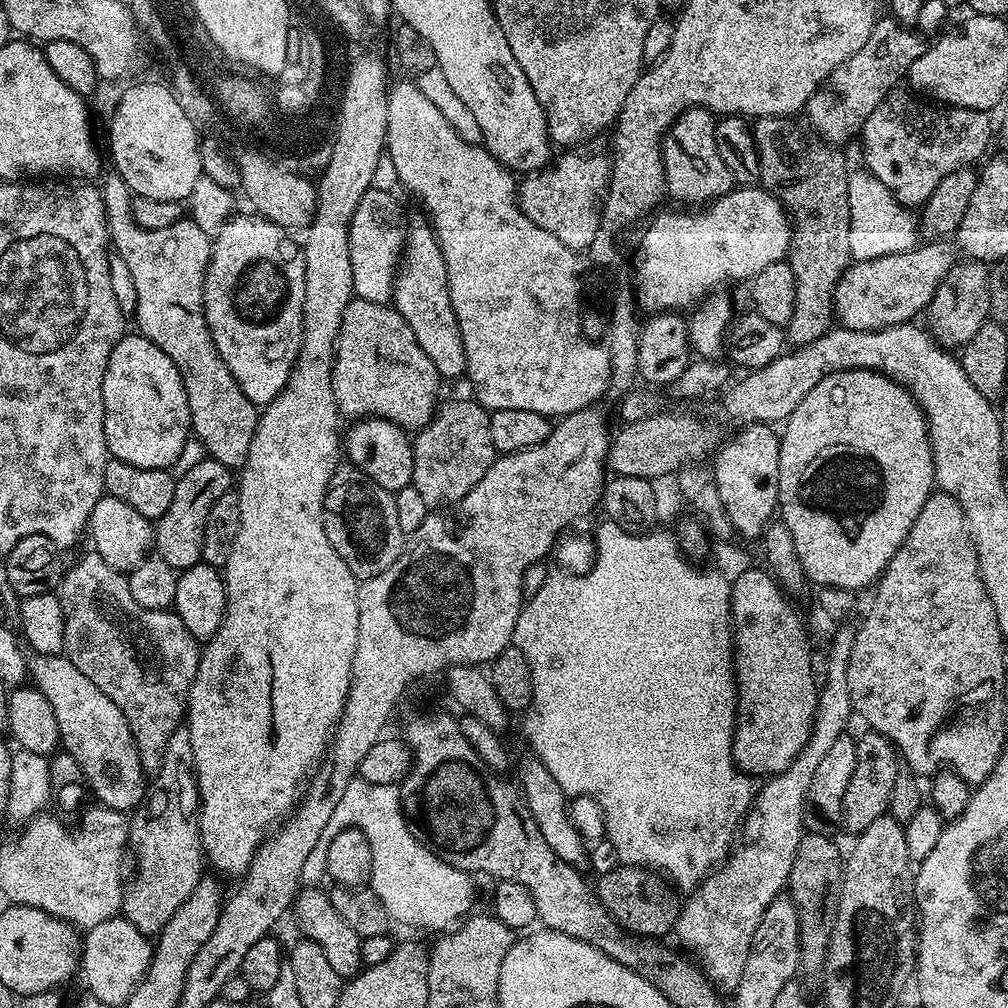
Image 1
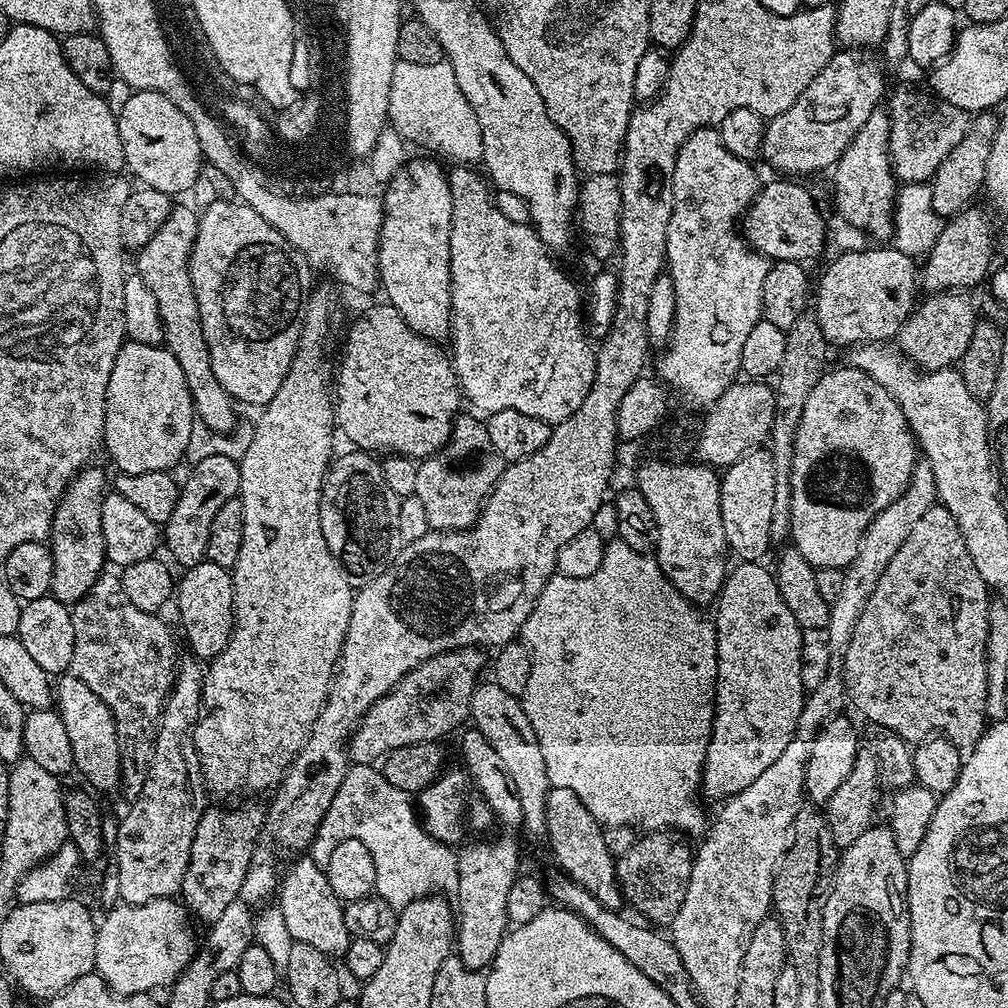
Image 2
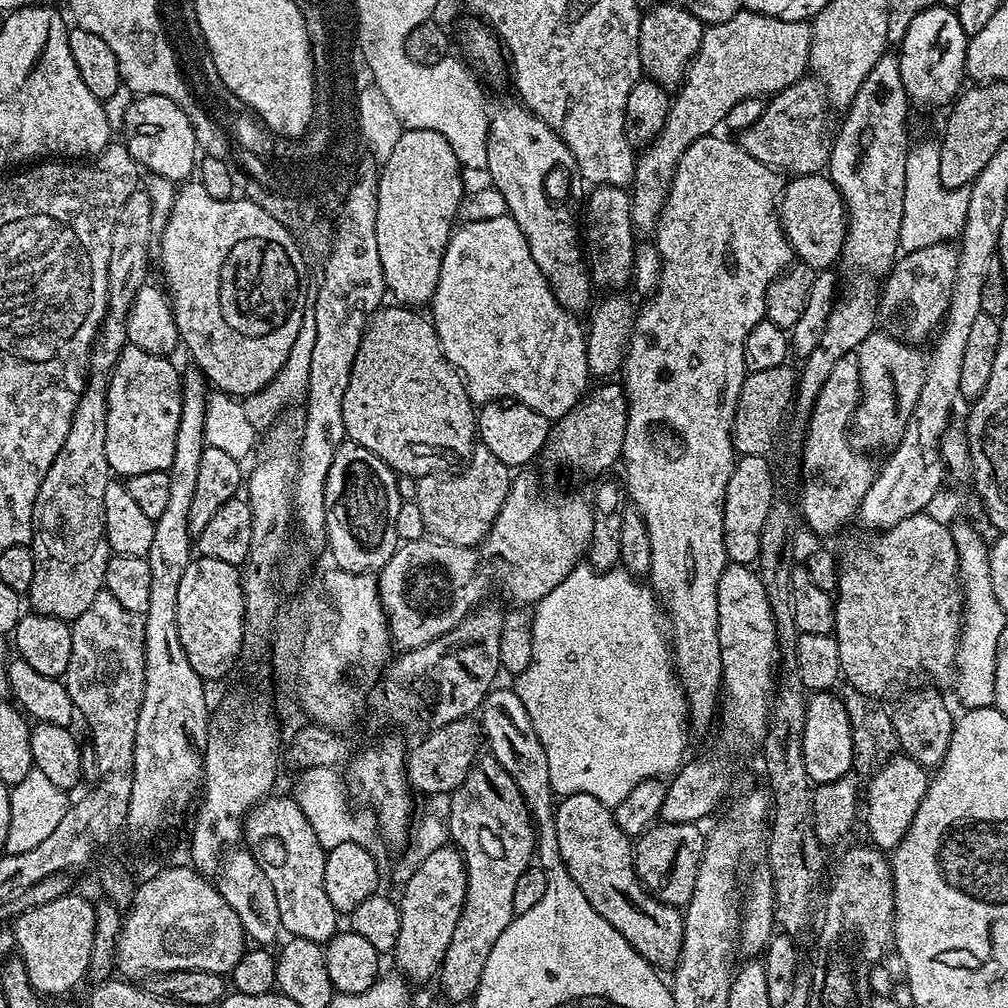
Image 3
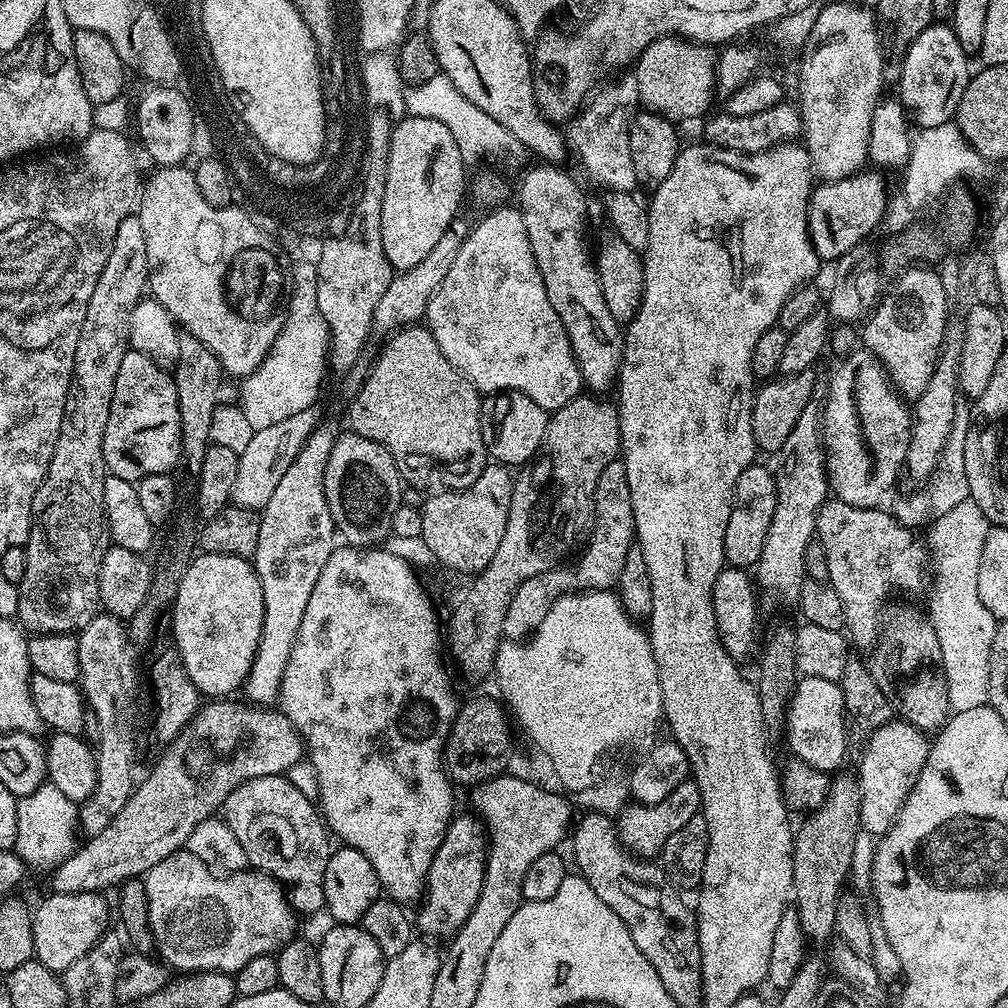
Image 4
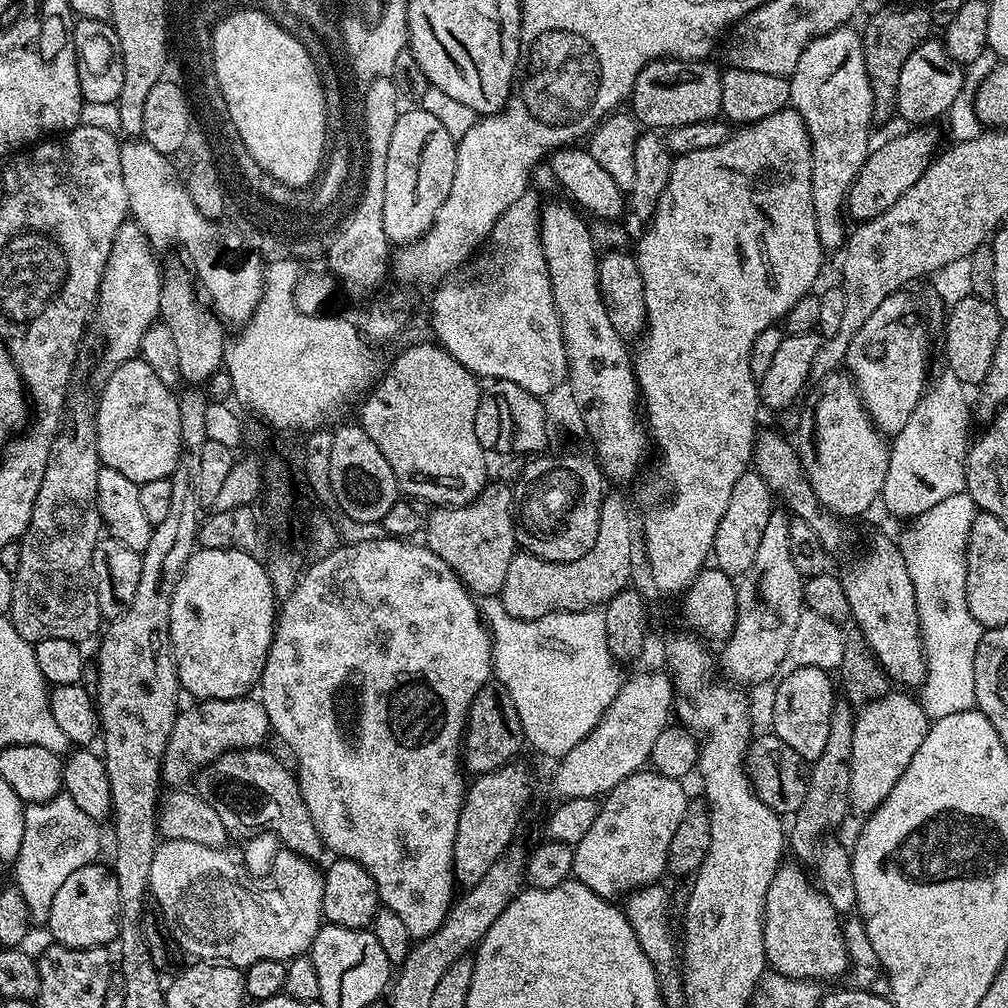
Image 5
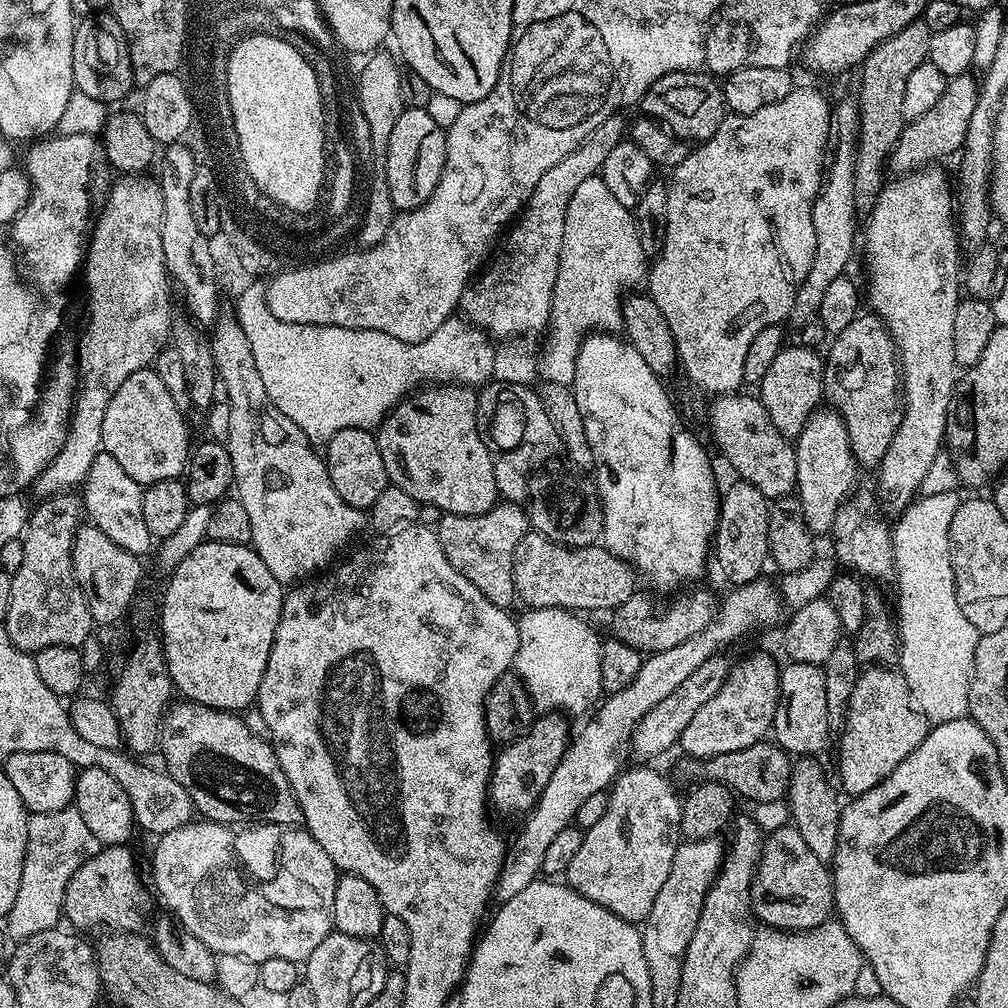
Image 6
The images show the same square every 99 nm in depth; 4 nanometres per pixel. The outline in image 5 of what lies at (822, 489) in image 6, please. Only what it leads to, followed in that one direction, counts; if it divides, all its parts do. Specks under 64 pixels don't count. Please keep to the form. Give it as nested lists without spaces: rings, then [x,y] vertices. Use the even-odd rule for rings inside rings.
[[[834,371],[816,382],[803,404],[798,451],[800,465],[804,467],[814,494],[818,494],[821,504],[829,512],[845,517],[862,515],[872,503],[881,499],[889,441],[868,417],[851,375],[843,371]]]

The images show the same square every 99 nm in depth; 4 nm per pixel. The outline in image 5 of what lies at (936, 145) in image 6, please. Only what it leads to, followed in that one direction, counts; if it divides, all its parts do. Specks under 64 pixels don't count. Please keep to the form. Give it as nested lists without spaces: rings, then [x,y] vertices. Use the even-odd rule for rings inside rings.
[[[932,126],[913,127],[908,130],[912,132],[892,136],[885,144],[880,144],[877,148],[875,145],[869,151],[858,178],[848,191],[846,212],[851,219],[853,216],[853,221],[863,222],[878,218],[878,214],[890,210],[890,206],[894,206],[894,202],[898,202],[898,198],[902,198],[902,194],[906,194],[906,190],[910,190],[914,182],[918,182],[918,178],[922,178],[937,151],[934,129]]]

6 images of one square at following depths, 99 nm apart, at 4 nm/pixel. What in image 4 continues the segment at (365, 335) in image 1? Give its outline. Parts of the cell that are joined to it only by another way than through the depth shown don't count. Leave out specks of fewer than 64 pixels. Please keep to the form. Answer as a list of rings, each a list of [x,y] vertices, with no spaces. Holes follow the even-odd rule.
[[[401,327],[383,344],[380,357],[371,361],[365,384],[351,397],[347,427],[381,444],[409,485],[440,484],[436,486],[459,490],[473,484],[486,467],[486,445],[480,429],[481,393],[444,357],[427,327]]]

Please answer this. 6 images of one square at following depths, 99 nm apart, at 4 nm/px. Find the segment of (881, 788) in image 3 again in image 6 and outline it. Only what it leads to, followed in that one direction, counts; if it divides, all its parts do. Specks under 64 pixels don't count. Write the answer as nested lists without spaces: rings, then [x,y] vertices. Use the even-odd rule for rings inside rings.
[[[870,666],[857,676],[847,707],[847,722],[840,733],[838,772],[842,788],[855,798],[880,784],[923,742],[930,722],[913,702],[909,684],[888,666]]]

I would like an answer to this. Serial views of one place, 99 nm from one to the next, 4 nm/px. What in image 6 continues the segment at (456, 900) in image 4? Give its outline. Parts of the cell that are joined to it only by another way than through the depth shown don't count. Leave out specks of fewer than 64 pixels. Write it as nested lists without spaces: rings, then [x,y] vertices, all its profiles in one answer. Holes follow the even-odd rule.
[[[544,714],[539,718],[531,721],[523,736],[512,743],[505,743],[495,753],[492,779],[488,782],[488,795],[491,807],[495,811],[497,808],[504,816],[523,817],[532,811],[542,790],[546,790],[546,782],[550,782],[550,774],[554,774],[558,762],[564,757],[564,751],[568,749],[570,731],[568,732],[567,722],[569,721],[560,714]]]

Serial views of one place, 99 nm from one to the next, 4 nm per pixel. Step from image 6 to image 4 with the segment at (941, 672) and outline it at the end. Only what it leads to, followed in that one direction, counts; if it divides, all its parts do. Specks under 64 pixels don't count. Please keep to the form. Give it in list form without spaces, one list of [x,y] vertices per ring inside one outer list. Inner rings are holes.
[[[969,498],[938,518],[926,532],[930,588],[932,584],[926,615],[938,638],[944,689],[948,693],[948,707],[953,713],[988,704],[988,654],[998,622],[990,610],[978,602],[976,571],[989,527],[986,514],[982,514],[982,510]]]

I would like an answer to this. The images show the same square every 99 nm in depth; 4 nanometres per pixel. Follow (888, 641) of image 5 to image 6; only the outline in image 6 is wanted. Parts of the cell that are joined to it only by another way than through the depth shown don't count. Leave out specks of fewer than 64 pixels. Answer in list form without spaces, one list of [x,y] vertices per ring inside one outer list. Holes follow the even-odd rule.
[[[863,488],[857,489],[851,498],[844,501],[838,514],[834,514],[830,536],[831,539],[836,539],[836,556],[848,567],[845,569],[849,573],[865,581],[891,581],[896,570],[892,528],[889,521],[887,524],[886,521],[880,520],[880,510],[875,504],[875,496],[868,489]]]

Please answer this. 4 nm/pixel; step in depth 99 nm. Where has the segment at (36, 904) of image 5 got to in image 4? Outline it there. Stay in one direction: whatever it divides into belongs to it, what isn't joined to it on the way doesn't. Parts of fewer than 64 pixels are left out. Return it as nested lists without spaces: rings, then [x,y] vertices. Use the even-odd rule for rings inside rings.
[[[44,783],[34,790],[34,794],[19,797],[16,802],[16,843],[14,850],[23,858],[29,869],[57,868],[60,863],[71,856],[77,847],[78,804],[66,798],[56,784]]]

